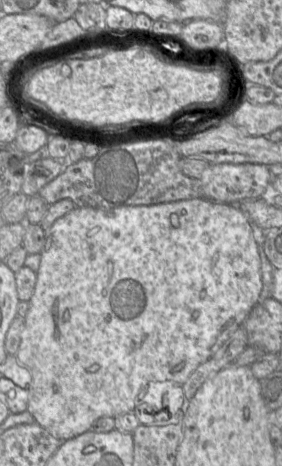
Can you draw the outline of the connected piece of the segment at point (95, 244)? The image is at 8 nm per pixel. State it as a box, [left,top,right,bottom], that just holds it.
[16,198,262,441]

